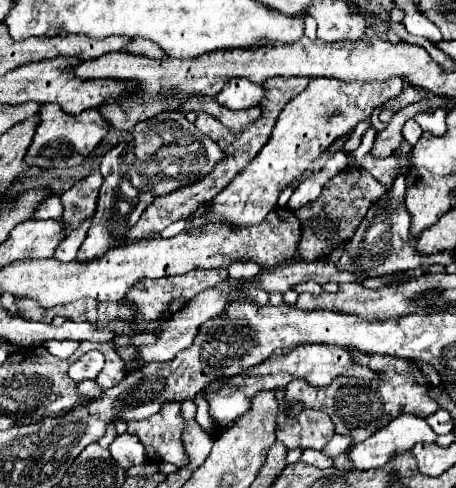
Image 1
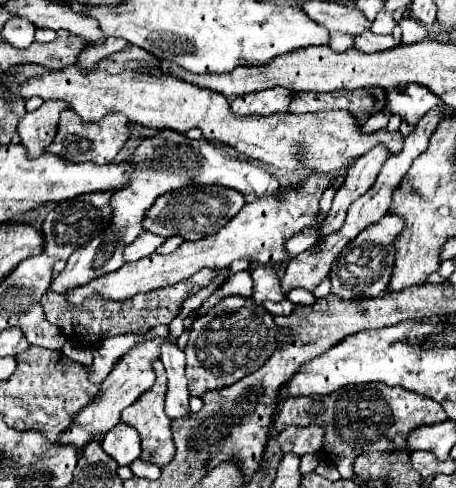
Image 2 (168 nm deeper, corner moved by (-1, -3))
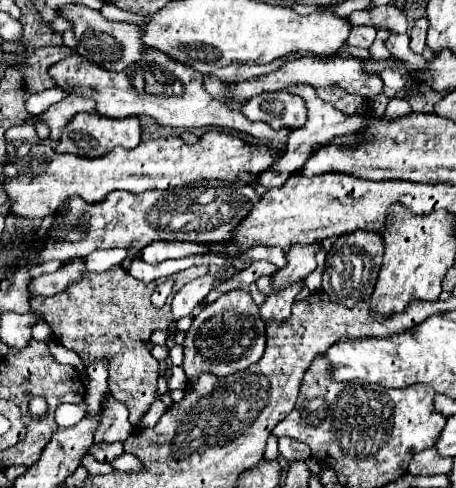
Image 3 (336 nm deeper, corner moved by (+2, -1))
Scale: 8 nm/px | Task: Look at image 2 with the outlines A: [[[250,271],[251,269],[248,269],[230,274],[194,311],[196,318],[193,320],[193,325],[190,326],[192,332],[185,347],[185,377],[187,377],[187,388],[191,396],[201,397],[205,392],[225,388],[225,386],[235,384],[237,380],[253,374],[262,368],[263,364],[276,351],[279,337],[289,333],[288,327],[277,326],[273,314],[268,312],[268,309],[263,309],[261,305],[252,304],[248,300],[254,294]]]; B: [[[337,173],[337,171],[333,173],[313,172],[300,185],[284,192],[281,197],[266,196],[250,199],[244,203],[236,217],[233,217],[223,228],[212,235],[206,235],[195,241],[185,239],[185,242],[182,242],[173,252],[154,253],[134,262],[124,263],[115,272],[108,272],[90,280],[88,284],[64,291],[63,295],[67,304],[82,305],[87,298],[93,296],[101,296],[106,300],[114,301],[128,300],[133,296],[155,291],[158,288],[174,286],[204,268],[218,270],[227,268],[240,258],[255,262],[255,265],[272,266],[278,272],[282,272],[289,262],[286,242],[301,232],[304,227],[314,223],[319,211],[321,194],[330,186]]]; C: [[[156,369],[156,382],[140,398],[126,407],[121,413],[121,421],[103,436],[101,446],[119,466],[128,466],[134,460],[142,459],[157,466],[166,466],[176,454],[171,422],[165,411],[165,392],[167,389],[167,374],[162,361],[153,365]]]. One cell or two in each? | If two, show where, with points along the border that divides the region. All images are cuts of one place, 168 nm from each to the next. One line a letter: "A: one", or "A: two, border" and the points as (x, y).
A: two, border (247, 298), (242, 295), (228, 295), (205, 313), (196, 317)
B: one
C: two, border (121, 421), (137, 432), (141, 447), (140, 458)

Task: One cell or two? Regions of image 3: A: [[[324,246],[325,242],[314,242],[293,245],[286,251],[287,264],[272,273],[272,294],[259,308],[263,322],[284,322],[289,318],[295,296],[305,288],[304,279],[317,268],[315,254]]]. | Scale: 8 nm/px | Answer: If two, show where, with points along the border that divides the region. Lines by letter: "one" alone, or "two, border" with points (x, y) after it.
A: two, border (303, 281), (295, 281), (291, 285), (272, 293)

